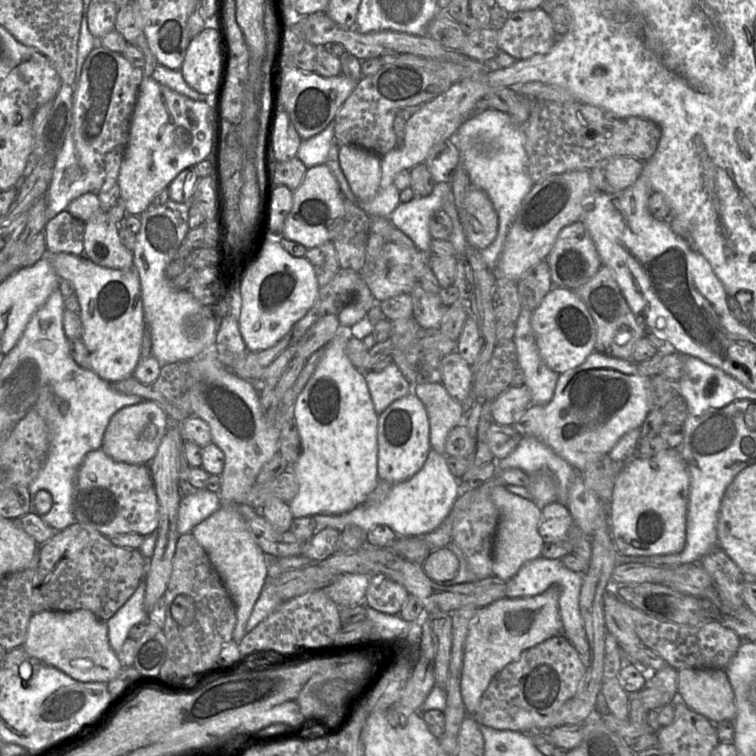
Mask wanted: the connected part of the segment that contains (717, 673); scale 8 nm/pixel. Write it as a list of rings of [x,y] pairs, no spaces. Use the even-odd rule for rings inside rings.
[[[681,669],[678,671],[677,688],[681,701],[713,723],[734,720],[737,712],[734,692],[724,670]]]

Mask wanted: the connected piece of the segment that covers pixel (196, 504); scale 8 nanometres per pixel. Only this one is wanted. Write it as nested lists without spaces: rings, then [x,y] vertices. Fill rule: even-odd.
[[[192,489],[180,499],[177,530],[189,534],[193,528],[218,511],[223,504],[217,493],[207,489]]]

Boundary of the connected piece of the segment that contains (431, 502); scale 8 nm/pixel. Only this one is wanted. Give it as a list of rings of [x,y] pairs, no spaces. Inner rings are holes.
[[[431,448],[422,469],[411,478],[393,484],[390,494],[381,504],[358,506],[341,515],[315,515],[313,519],[316,523],[316,532],[325,528],[334,528],[342,532],[350,525],[369,532],[377,526],[385,525],[400,537],[421,536],[442,524],[462,491],[460,480],[451,474],[446,464],[446,455],[439,454]]]

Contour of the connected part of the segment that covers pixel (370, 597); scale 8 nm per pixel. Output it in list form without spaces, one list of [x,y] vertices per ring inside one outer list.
[[[385,575],[369,577],[364,605],[384,614],[398,615],[410,595],[406,588]]]

